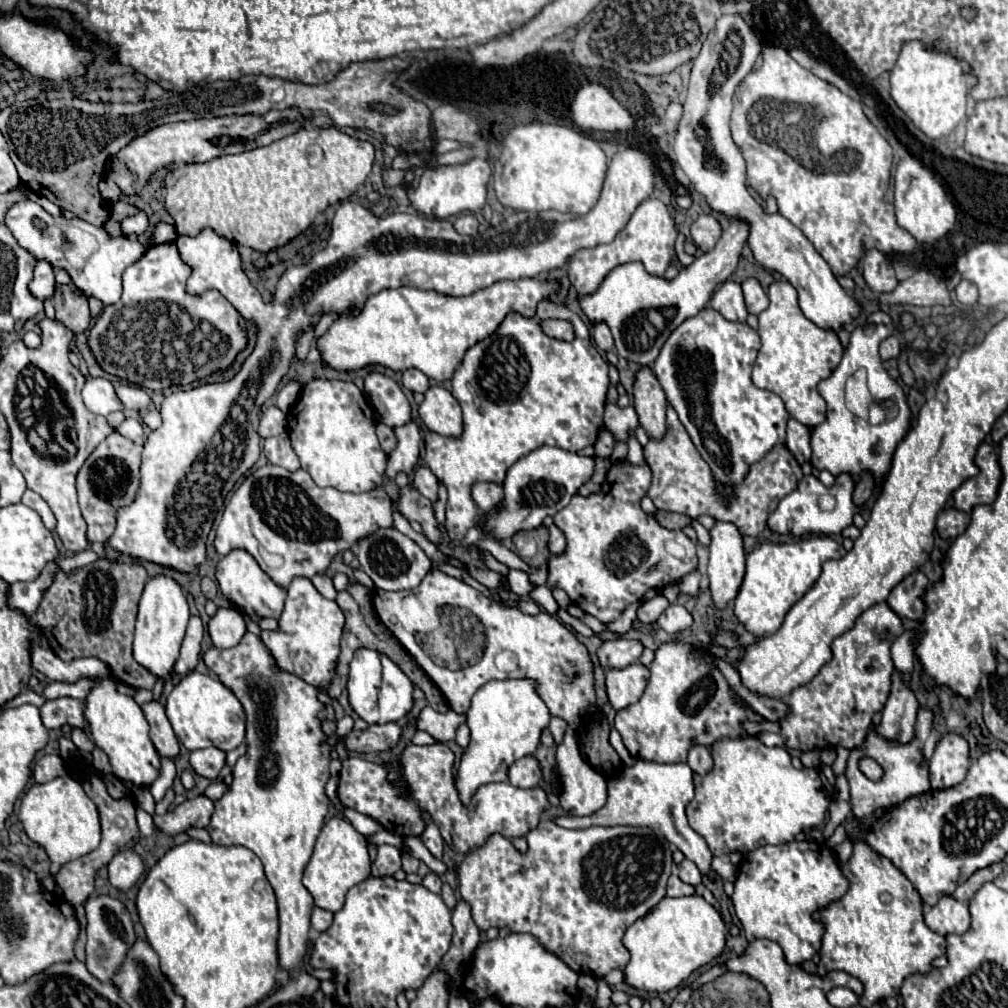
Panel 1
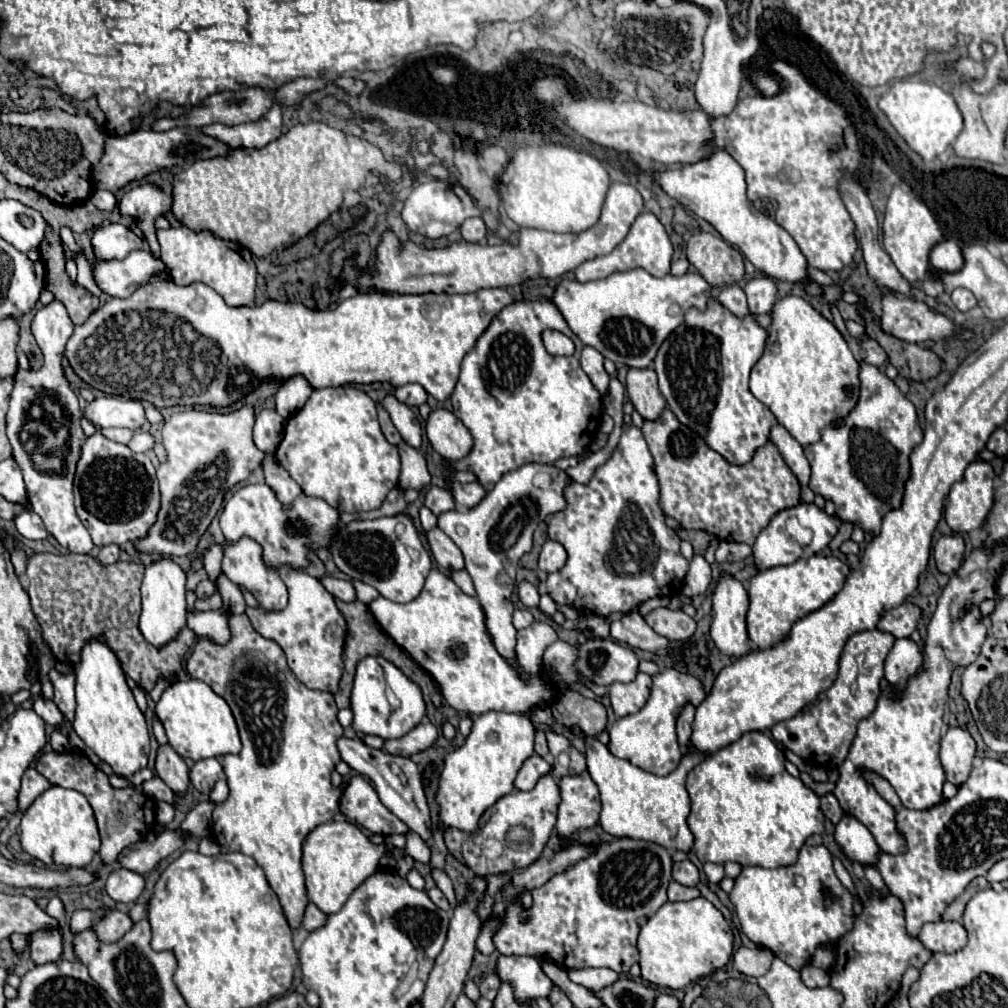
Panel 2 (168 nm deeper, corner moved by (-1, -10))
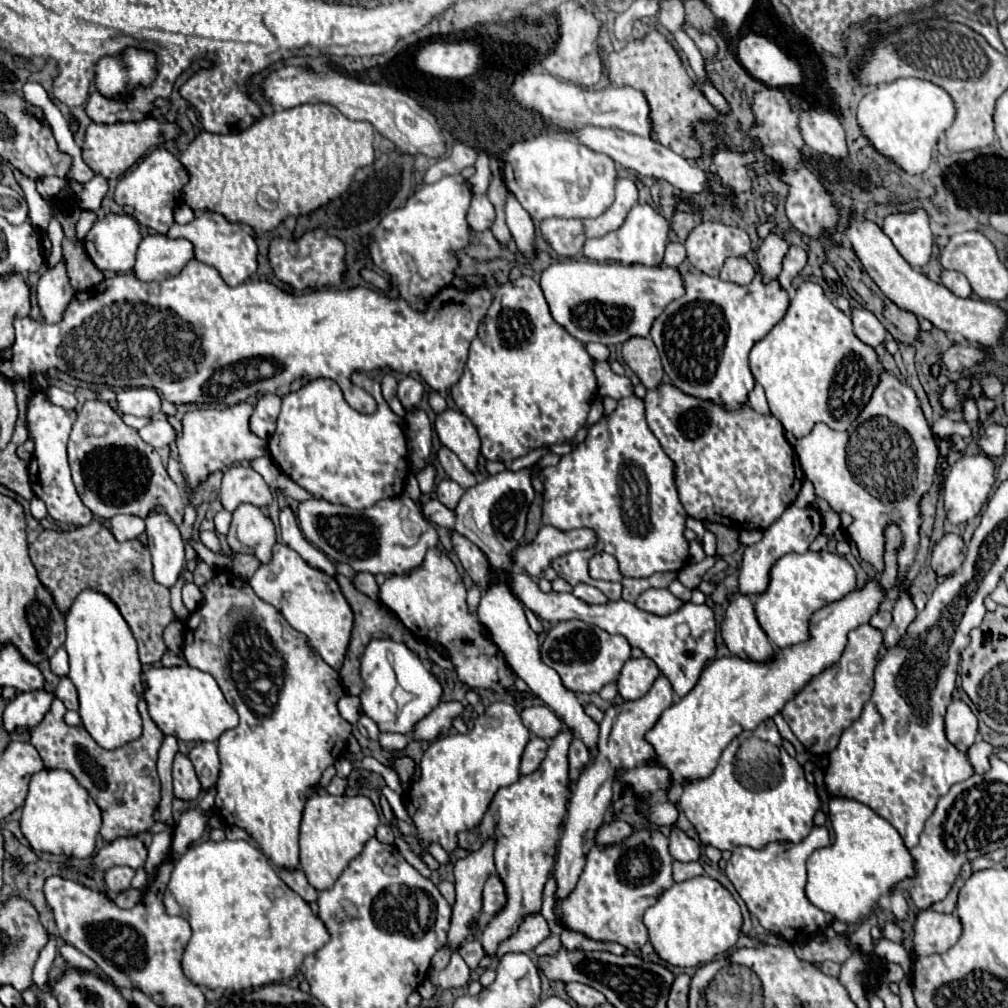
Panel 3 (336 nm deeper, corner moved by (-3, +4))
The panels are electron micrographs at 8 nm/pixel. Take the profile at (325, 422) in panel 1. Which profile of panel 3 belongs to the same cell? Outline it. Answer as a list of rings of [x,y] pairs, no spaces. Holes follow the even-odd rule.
[[[362,372],[352,374],[352,384],[364,388],[368,394],[374,396],[378,410],[374,414],[360,414],[356,412],[346,400],[340,386],[334,380],[318,378],[310,384],[302,386],[298,392],[292,392],[282,398],[282,412],[276,422],[276,432],[268,442],[268,450],[280,470],[290,476],[298,486],[332,504],[344,504],[348,508],[364,510],[374,506],[378,500],[394,498],[404,492],[406,476],[410,472],[408,464],[408,450],[406,450],[406,436],[402,430],[402,418],[390,410],[386,400],[382,398],[380,384],[368,378]]]

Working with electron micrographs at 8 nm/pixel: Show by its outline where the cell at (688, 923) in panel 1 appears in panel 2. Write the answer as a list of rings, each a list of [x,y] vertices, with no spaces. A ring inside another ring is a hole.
[[[694,898],[688,902],[666,902],[638,934],[640,976],[650,984],[680,990],[702,976],[710,976],[724,968],[734,952],[734,936],[726,918],[706,900]]]

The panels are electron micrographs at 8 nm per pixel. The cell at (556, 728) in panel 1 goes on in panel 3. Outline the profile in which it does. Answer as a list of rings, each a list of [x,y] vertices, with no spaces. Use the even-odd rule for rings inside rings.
[[[576,736],[574,740],[572,740],[572,744],[570,744],[570,768],[572,770],[584,770],[586,768],[586,764],[592,760],[592,756],[590,756],[590,750],[586,748],[586,744]]]

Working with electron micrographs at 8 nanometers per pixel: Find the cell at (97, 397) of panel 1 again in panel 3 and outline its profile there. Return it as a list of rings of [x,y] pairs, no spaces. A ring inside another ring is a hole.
[[[122,388],[116,390],[118,408],[122,414],[154,416],[160,412],[160,394],[154,388]]]

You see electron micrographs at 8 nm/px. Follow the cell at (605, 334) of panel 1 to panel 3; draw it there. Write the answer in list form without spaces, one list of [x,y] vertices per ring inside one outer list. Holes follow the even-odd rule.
[[[596,362],[594,372],[596,372],[596,378],[598,378],[600,396],[610,396],[614,400],[620,400],[620,398],[624,398],[624,396],[634,392],[634,386],[632,386],[630,378],[614,374],[610,370],[608,362]]]

